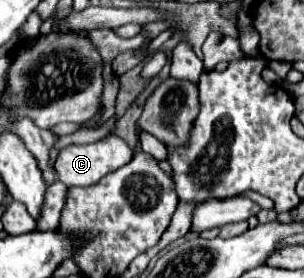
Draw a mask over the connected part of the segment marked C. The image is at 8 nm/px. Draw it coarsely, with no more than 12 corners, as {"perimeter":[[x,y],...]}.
{"perimeter":[[110,134],[70,144],[56,158],[58,180],[92,186],[132,160],[132,148]]}

